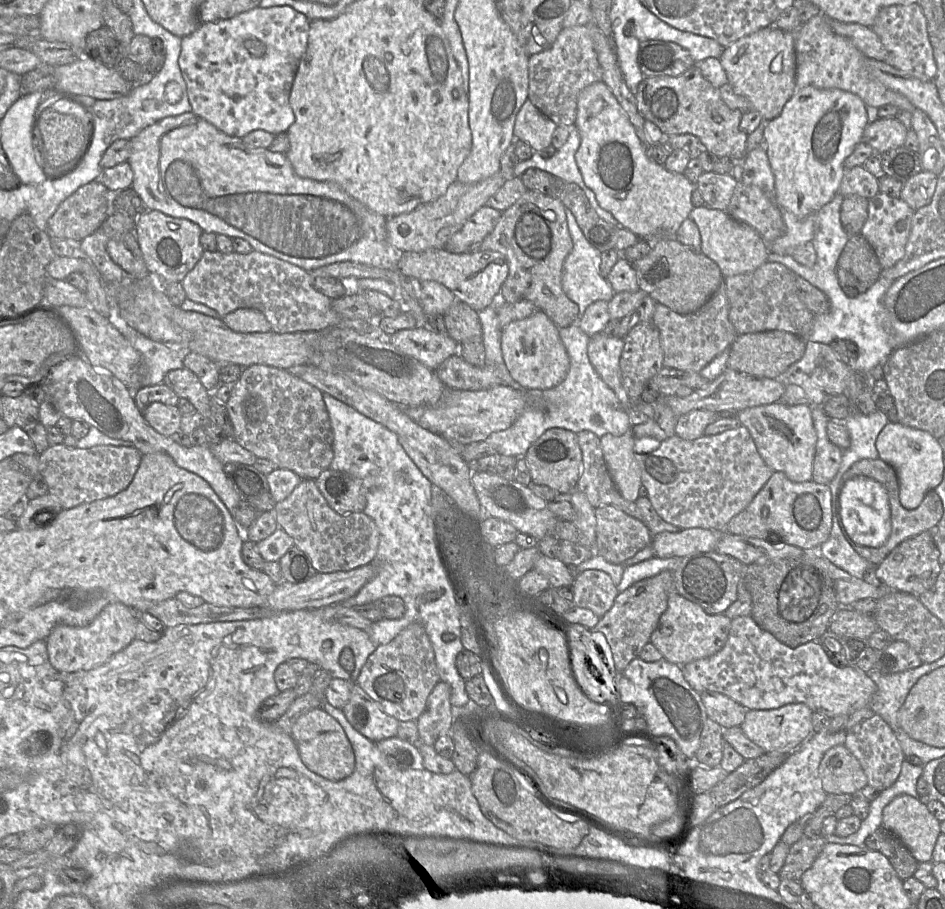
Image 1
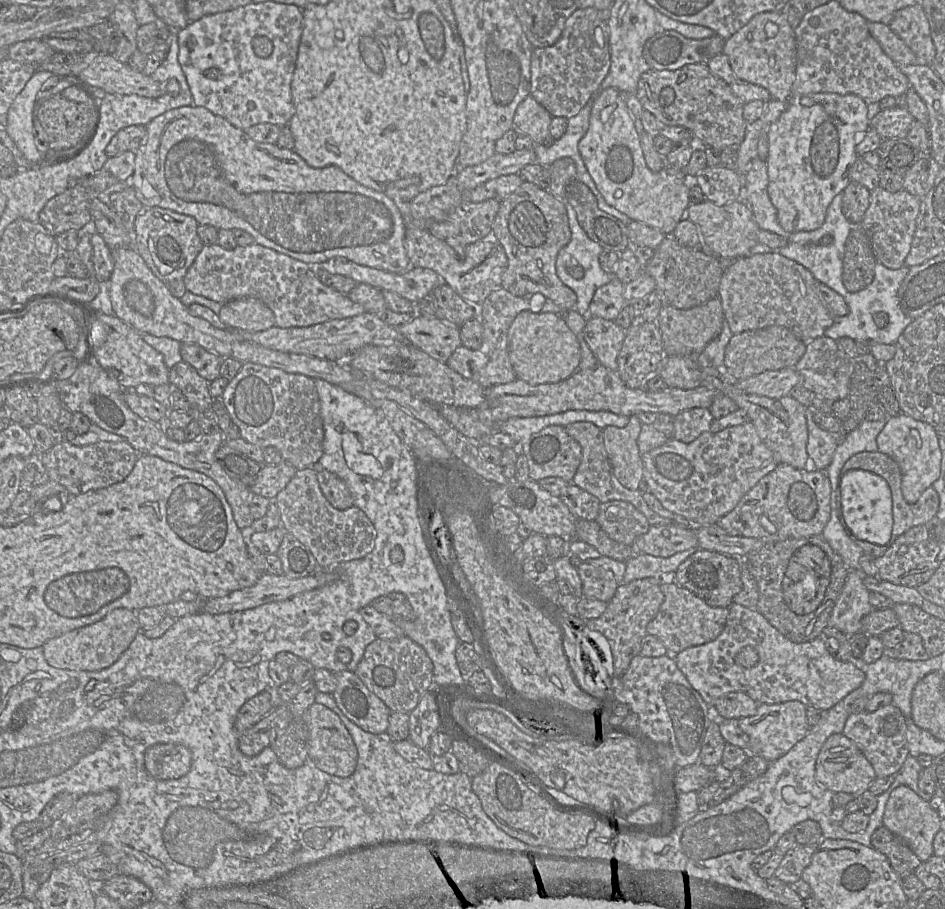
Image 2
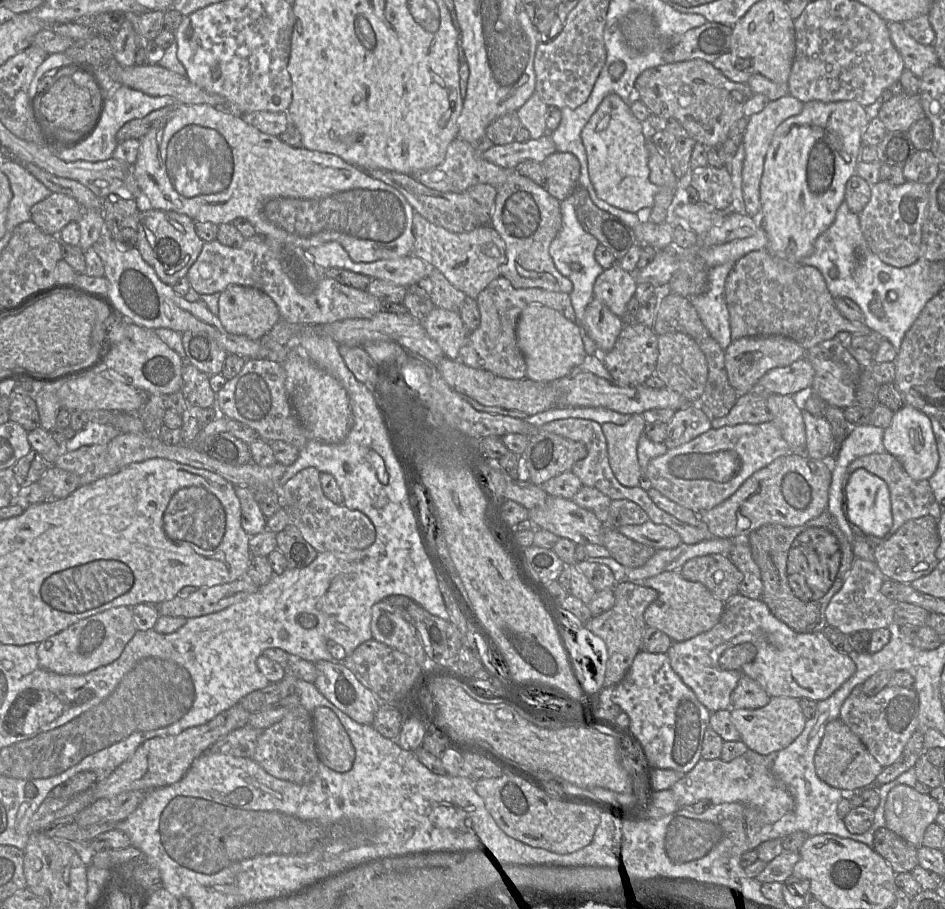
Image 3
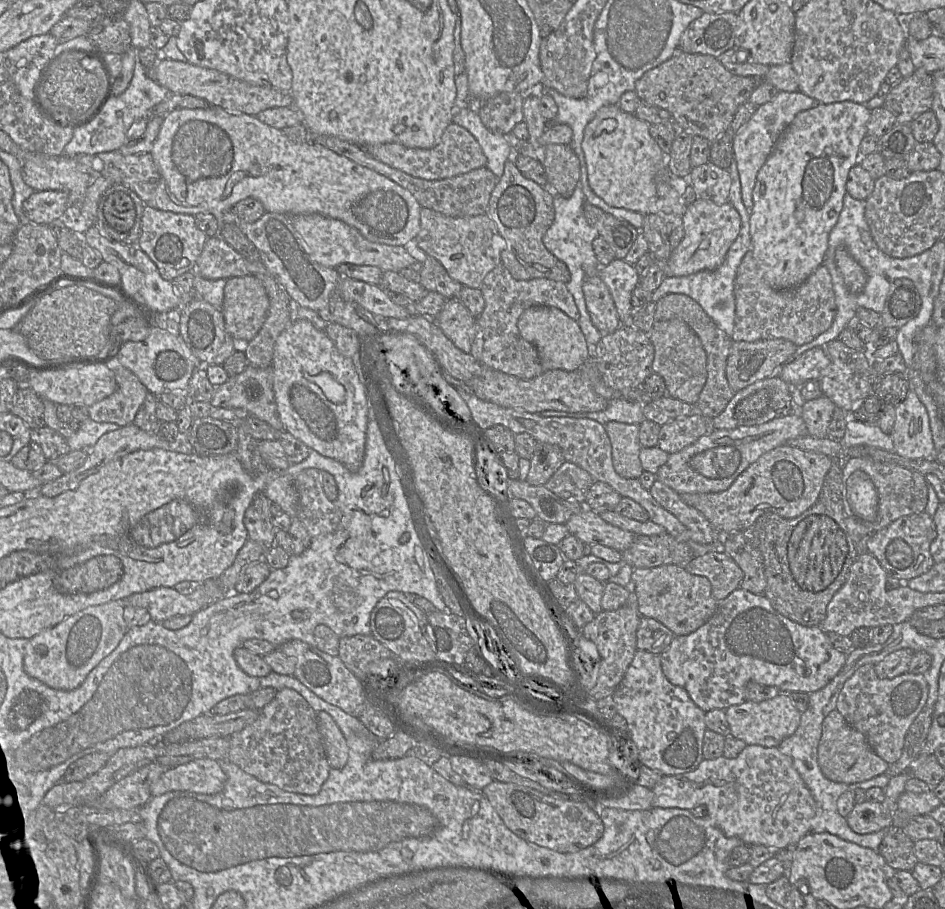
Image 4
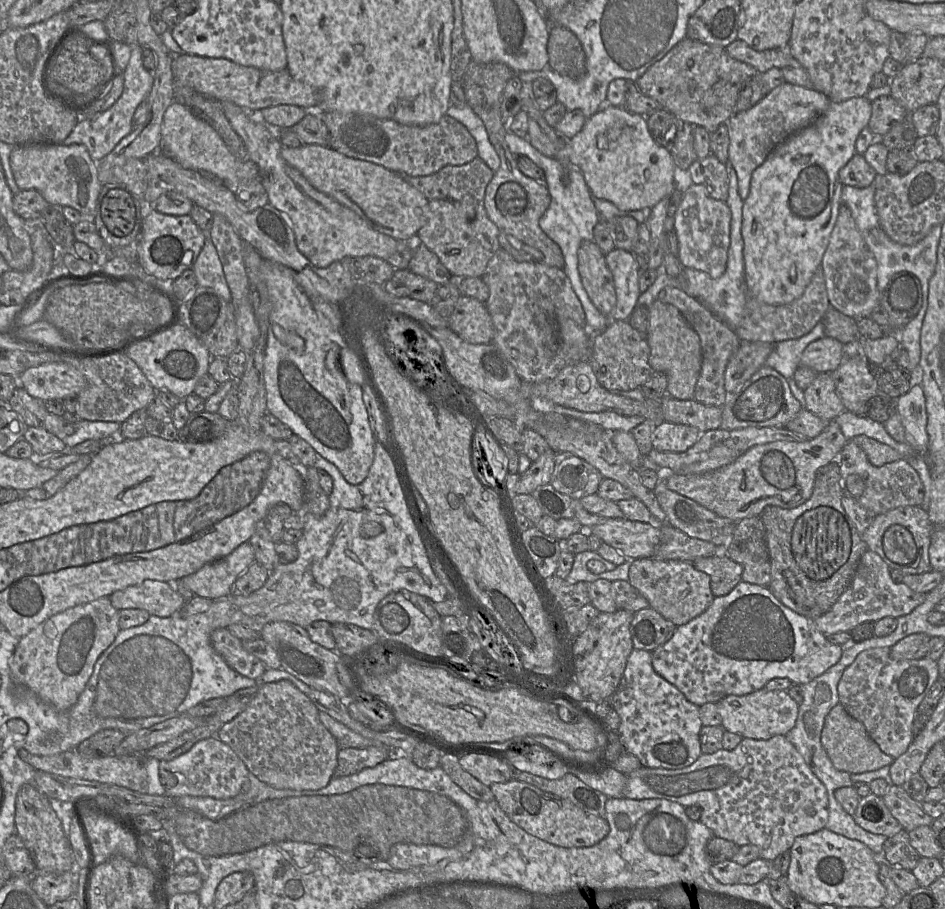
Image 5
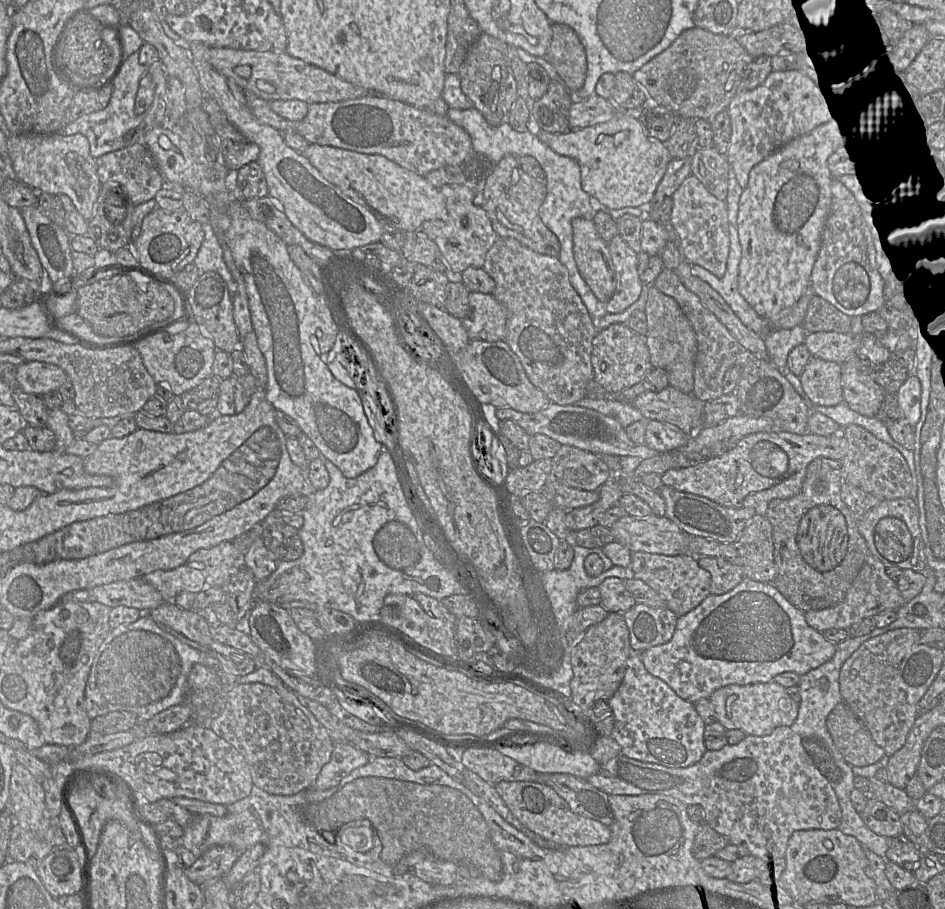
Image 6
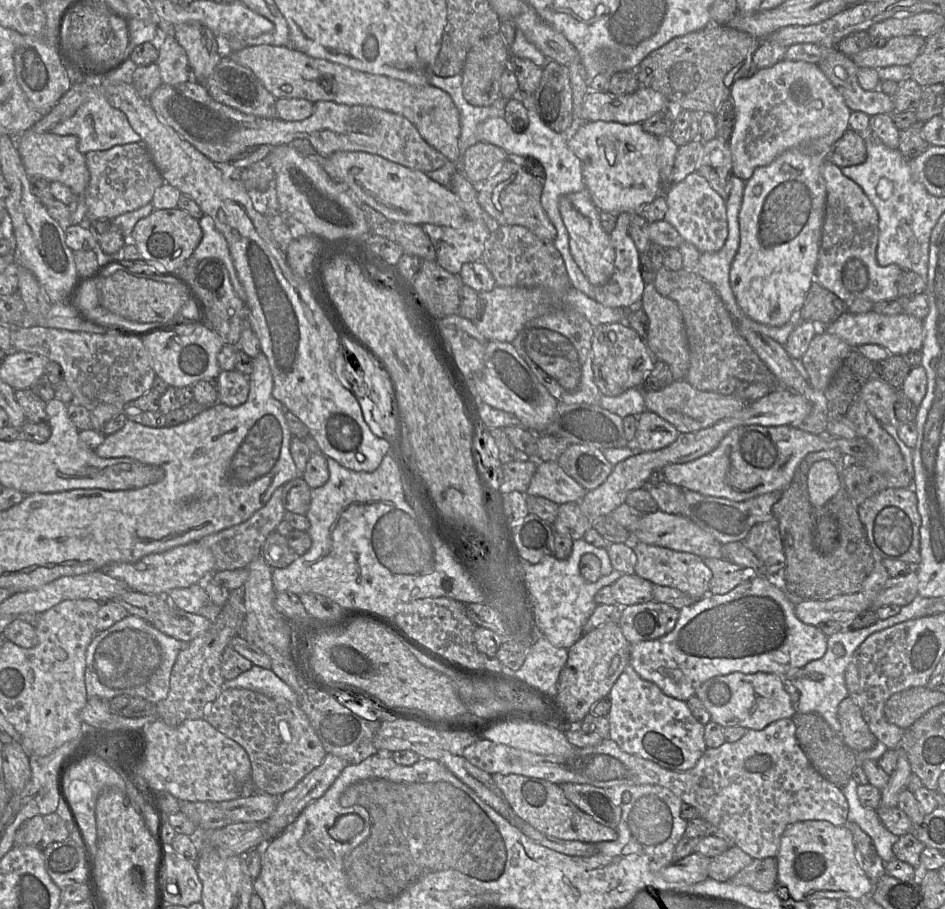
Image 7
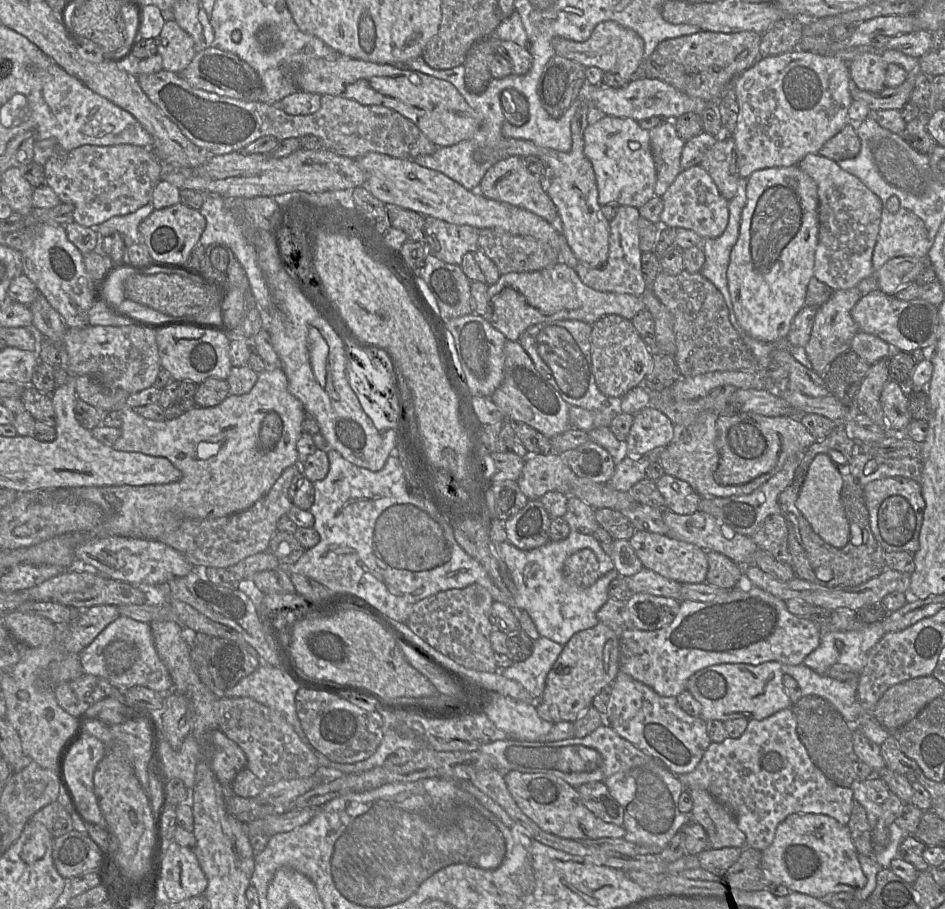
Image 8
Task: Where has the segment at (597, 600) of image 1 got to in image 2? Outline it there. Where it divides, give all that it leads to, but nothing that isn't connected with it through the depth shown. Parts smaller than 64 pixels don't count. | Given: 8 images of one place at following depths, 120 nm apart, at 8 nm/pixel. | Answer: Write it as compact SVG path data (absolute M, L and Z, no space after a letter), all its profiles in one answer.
M581 563L578 573L582 580L583 596L608 603L614 596L619 584L611 570L601 566Z

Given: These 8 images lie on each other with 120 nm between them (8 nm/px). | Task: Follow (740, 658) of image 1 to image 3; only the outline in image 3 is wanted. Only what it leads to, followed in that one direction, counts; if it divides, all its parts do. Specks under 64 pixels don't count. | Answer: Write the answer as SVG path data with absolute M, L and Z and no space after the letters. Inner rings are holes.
M739 593L724 603L723 612L716 625L689 640L673 642L666 654L672 669L711 713L731 708L731 694L742 675L755 680L771 697L809 698L818 702L830 697L856 671L856 665L850 656L837 651L821 631L797 633L775 618L761 599L750 599ZM742 643L750 643L756 648L753 661L742 665L740 670L722 670L718 663L722 653Z

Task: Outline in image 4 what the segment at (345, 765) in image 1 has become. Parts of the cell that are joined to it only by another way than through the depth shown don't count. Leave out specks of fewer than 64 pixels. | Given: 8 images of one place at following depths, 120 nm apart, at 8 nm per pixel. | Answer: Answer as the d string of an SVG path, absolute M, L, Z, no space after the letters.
M326 711L317 712L317 723L330 767L343 768L349 758L349 748L342 731Z

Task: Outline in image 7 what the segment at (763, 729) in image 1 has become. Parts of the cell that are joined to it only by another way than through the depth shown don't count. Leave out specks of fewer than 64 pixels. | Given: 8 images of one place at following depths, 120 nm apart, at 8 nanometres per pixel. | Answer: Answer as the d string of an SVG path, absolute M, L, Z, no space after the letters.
M733 672L715 676L699 686L696 696L710 713L711 721L722 727L742 726L747 729L762 730L772 722L792 718L796 713L796 705L784 688L783 676L775 673Z

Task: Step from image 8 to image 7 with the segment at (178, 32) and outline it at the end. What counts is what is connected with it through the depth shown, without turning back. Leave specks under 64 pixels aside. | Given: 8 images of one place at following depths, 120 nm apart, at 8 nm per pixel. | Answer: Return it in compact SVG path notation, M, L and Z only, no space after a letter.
M161 36L157 42L158 65L162 84L176 85L192 79L185 50L174 36Z

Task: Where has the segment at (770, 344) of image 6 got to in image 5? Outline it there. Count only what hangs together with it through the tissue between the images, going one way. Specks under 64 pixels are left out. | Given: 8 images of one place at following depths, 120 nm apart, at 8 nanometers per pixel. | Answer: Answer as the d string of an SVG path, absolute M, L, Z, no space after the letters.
M819 323L801 338L775 343L766 360L766 365L780 373L787 380L794 378L794 373L800 365L800 359L806 347L811 342L824 336L824 326Z

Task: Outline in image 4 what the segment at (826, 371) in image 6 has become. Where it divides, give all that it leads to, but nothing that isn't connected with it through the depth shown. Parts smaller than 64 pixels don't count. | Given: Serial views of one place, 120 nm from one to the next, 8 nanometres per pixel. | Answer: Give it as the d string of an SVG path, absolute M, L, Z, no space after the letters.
M825 395L806 401L798 409L798 413L807 427L806 435L816 438L826 438L828 426L836 408L836 405Z

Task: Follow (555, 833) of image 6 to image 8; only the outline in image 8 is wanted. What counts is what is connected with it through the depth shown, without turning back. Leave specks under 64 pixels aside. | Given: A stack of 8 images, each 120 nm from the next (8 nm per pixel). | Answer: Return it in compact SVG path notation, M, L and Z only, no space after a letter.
M516 770L504 773L506 786L522 812L543 831L573 840L623 838L625 829L604 822L582 803L577 788L563 779L547 773L522 773Z

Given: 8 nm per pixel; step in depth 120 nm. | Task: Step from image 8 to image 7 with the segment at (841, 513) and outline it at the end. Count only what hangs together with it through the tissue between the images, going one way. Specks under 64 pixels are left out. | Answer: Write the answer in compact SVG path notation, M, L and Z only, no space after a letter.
M828 460L815 462L808 474L808 492L815 508L824 506L840 489L835 466Z

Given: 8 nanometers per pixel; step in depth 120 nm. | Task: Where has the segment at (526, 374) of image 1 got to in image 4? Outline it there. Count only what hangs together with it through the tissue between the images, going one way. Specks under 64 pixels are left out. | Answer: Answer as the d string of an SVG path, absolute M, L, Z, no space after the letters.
M535 305L527 308L518 319L518 329L521 336L536 347L544 371L575 371L591 357L592 349L589 348L578 321L556 307Z

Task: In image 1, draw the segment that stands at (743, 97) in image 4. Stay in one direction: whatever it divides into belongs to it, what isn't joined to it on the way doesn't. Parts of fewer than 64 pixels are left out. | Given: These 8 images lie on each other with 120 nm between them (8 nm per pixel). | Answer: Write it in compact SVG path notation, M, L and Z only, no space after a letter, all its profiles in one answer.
M696 66L678 76L644 77L634 95L640 115L655 124L666 137L692 134L717 158L727 157L736 163L745 158L748 134L740 129L743 111L730 109L721 99L719 89L706 80Z

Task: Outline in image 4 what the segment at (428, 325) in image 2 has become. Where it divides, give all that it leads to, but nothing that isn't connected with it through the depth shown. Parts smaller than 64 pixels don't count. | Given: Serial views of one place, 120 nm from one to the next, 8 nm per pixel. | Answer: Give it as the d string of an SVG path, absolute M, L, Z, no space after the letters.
M458 297L447 299L434 319L442 332L463 352L470 353L476 334L474 317Z

